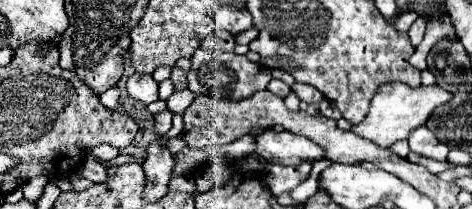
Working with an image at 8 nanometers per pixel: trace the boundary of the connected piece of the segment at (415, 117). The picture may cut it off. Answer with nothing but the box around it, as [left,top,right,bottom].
[350,82,452,148]

